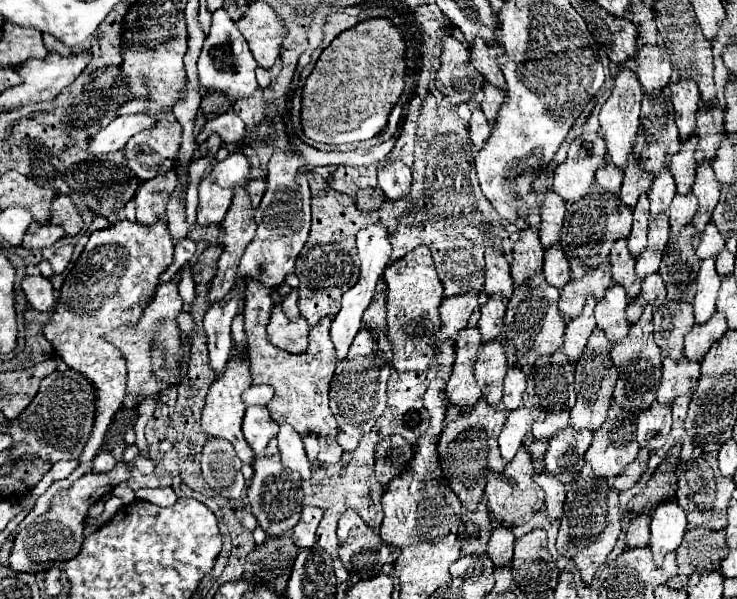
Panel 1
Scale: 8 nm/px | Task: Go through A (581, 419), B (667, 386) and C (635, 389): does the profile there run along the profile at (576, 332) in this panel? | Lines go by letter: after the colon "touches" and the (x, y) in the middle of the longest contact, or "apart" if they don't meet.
A: touches (585, 345)
B: apart
C: apart

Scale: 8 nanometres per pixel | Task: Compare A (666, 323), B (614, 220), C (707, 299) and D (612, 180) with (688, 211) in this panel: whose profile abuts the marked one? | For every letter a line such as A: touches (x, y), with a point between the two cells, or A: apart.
A: apart
B: apart
C: apart
D: apart

